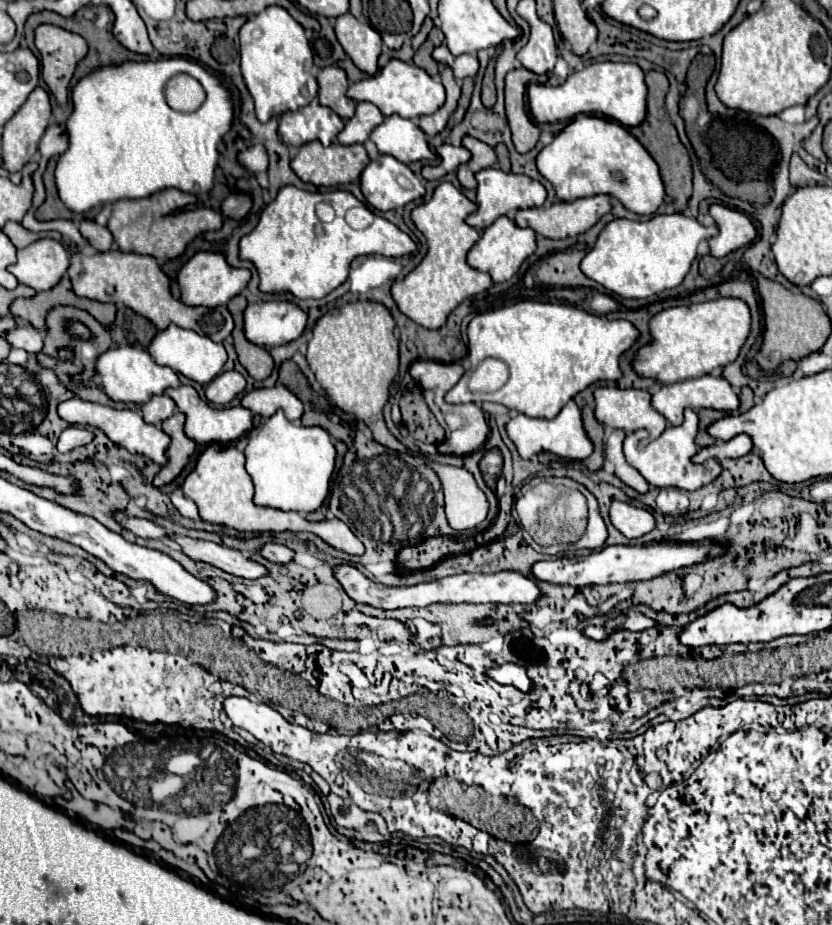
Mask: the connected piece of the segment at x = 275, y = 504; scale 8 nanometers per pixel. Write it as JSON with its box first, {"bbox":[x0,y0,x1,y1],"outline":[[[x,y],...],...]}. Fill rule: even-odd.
{"bbox":[244,412,336,512],"outline":[[[276,412],[274,416],[270,416],[258,430],[260,432],[256,434],[256,438],[252,438],[244,450],[246,470],[254,482],[254,502],[258,506],[270,506],[278,510],[296,510],[296,512],[314,512],[316,508],[320,508],[324,498],[328,496],[330,476],[334,470],[334,458],[336,458],[336,450],[328,432],[318,426],[308,428],[298,422],[290,422],[286,420],[284,412]]]}

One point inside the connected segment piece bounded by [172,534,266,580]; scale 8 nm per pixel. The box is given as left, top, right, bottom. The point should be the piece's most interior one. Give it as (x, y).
(230, 560)

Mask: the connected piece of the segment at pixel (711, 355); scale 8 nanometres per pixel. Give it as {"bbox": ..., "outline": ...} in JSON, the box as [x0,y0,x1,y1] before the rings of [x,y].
{"bbox":[634,298,750,384],"outline":[[[714,298],[690,306],[674,306],[650,318],[652,344],[642,346],[634,370],[666,384],[710,374],[734,362],[750,334],[750,308],[742,298]]]}

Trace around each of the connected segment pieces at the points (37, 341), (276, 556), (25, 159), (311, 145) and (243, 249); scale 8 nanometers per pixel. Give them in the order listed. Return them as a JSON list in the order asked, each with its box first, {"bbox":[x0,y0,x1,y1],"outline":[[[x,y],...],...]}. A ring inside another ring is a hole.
[{"bbox":[4,324,42,354],"outline":[[[18,324],[12,330],[4,332],[4,340],[12,348],[22,348],[28,354],[36,354],[42,350],[42,334],[30,324]]]},{"bbox":[260,542,294,564],"outline":[[[276,542],[264,544],[264,546],[260,548],[260,554],[262,554],[262,558],[266,558],[266,560],[270,560],[270,562],[282,562],[282,564],[290,562],[292,556],[294,556],[292,550],[288,550],[288,548],[282,546],[282,544],[276,544]]]},{"bbox":[2,86,50,172],"outline":[[[36,86],[32,96],[28,96],[24,106],[4,126],[2,158],[10,172],[20,172],[36,154],[50,116],[50,96],[42,86]]]},{"bbox":[292,140,370,186],"outline":[[[318,140],[314,142],[306,142],[298,148],[296,156],[292,158],[292,170],[296,172],[296,176],[300,176],[302,182],[314,184],[314,186],[338,186],[338,184],[350,184],[356,182],[362,174],[362,170],[368,166],[370,158],[364,150],[362,144],[352,144],[352,146],[342,146],[342,144],[330,144],[330,146],[322,146]]]},{"bbox":[240,186,416,298],"outline":[[[296,186],[280,188],[278,196],[264,206],[256,228],[240,240],[240,258],[254,262],[260,274],[260,290],[266,294],[292,294],[294,298],[324,298],[346,282],[350,262],[356,256],[404,256],[416,250],[412,238],[380,214],[374,214],[374,222],[368,228],[352,230],[346,224],[344,214],[354,206],[360,206],[360,200],[346,190],[322,194],[306,192]],[[318,202],[328,202],[336,210],[332,224],[318,220],[314,212]]]}]

